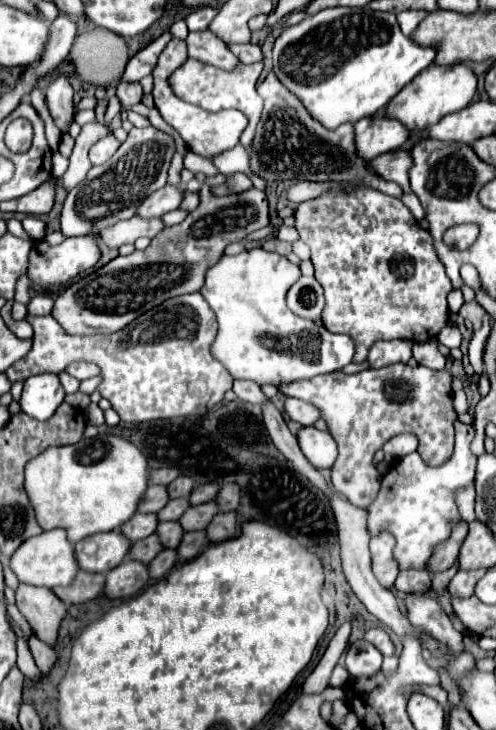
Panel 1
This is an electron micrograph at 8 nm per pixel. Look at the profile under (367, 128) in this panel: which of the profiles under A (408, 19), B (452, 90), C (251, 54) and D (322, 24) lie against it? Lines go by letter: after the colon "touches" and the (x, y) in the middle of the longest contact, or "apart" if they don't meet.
A: apart
B: touches (398, 122)
C: apart
D: touches (364, 118)

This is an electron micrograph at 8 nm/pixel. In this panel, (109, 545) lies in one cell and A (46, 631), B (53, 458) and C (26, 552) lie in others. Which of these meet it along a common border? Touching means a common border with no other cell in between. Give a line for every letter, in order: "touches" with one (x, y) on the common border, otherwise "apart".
A: apart
B: touches (96, 533)
C: touches (75, 559)

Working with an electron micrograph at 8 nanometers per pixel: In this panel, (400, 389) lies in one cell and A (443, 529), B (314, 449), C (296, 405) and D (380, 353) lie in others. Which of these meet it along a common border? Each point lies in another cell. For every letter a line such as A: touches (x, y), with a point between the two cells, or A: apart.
A: touches (443, 461)
B: touches (336, 447)
C: touches (309, 402)
D: touches (388, 365)

